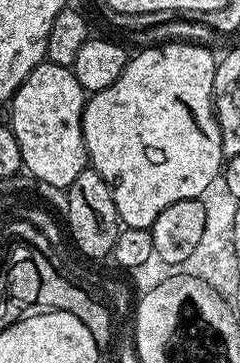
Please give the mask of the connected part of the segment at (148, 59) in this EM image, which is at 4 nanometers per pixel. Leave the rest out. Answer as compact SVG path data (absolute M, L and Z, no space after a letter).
M184 41L157 43L152 47L145 48L149 49L143 50L142 53L136 54L134 52L130 56L129 61L125 65L123 75L119 75L119 79L114 85L92 94L86 100L85 114L81 120L88 164L96 169L102 179L109 184L109 190L115 199L117 216L121 218L122 226L126 229L149 229L163 210L171 207L171 203L200 198L218 180L219 174L223 169L221 132L217 126L217 117L213 114L213 80L215 79L218 58L216 56L213 57L212 48Z

